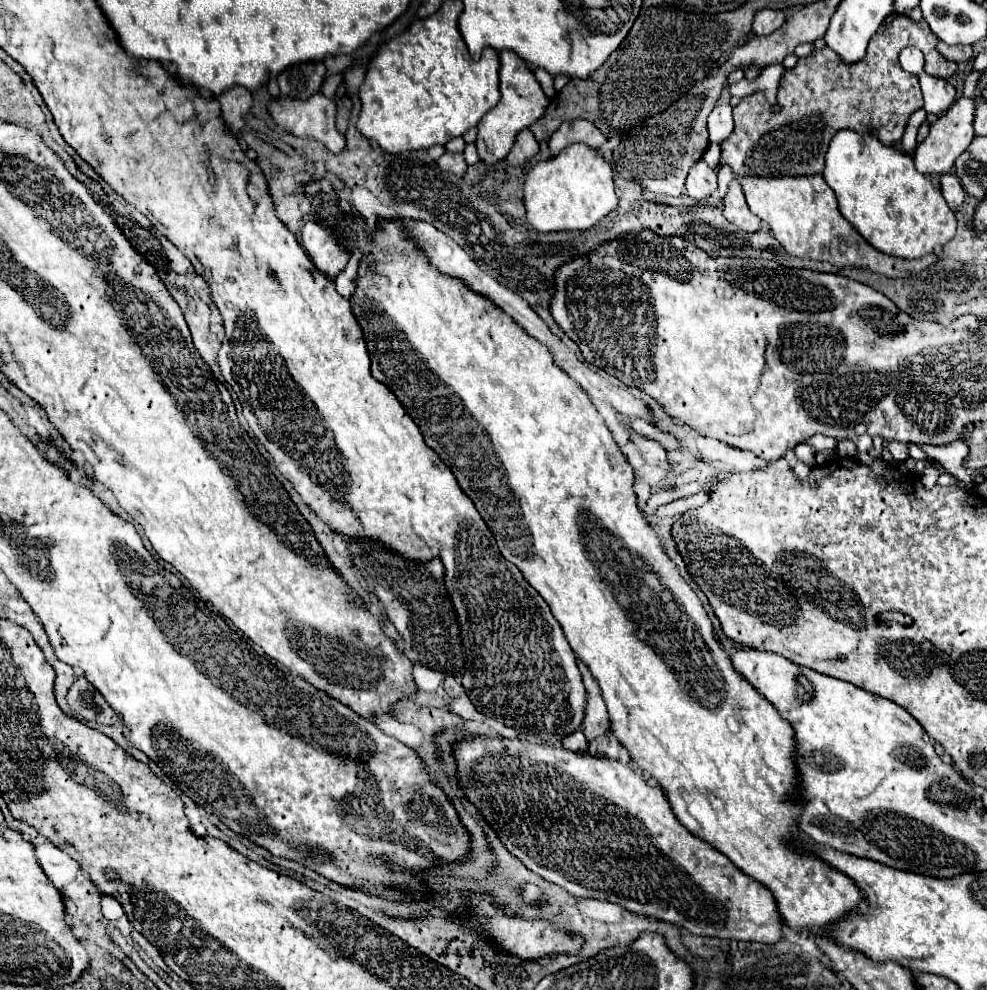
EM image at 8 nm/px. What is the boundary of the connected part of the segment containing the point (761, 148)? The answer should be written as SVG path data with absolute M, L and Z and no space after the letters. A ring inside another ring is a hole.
M891 13L881 23L879 31L871 37L865 57L859 63L843 63L835 51L823 47L813 51L811 55L797 61L797 65L783 73L777 89L777 101L781 105L779 113L771 113L771 107L761 91L747 95L741 103L733 109L735 129L733 133L721 143L721 163L727 163L735 175L741 177L779 177L779 175L815 175L823 173L825 167L825 153L833 135L841 129L853 129L857 133L871 133L877 135L879 141L885 145L899 143L907 125L907 119L913 111L923 107L923 97L919 89L919 77L911 75L901 69L899 65L899 51L909 45L921 47L925 53L925 71L933 77L949 79L957 71L957 63L947 61L937 51L937 41L933 31L927 27L927 21L913 21L907 15Z

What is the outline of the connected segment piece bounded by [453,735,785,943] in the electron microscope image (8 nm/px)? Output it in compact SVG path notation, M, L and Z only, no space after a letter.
M485 735L459 737L453 743L453 757L455 757L455 765L457 765L457 785L463 789L469 803L477 807L483 821L497 833L497 837L501 839L505 849L515 859L519 859L529 871L537 873L545 881L563 887L565 891L569 891L575 897L583 897L583 899L591 897L591 899L611 901L611 903L617 903L631 913L655 917L659 921L673 923L673 925L681 925L683 929L687 929L693 935L737 939L737 941L759 941L759 943L777 943L777 941L783 939L783 927L785 925L783 925L783 919L777 911L777 903L775 903L775 897L771 895L771 891L767 887L759 885L759 881L755 881L749 875L745 875L743 871L739 871L713 845L695 837L687 827L683 827L679 823L679 819L673 815L673 809L671 809L669 799L663 793L663 789L659 785L655 785L655 787L647 785L643 775L639 775L631 767L623 765L621 761L607 759L607 757L595 757L595 755L589 755L589 753L575 753L575 751L569 751L569 749L563 749L563 747L539 745L539 743L531 743L531 741L525 741L525 739L485 737Z

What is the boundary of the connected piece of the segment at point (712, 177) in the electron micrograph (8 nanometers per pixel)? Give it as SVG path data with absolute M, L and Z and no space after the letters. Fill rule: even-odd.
M701 159L699 163L695 163L695 167L691 167L689 175L687 175L687 195L693 199L705 199L709 197L715 189L717 189L717 175L715 171Z

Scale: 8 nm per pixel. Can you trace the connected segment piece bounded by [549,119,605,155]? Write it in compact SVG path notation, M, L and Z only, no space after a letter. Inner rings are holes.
M577 119L575 123L561 123L561 127L549 139L549 151L557 155L561 149L573 143L585 143L593 149L601 149L601 145L605 143L605 135L585 119Z

